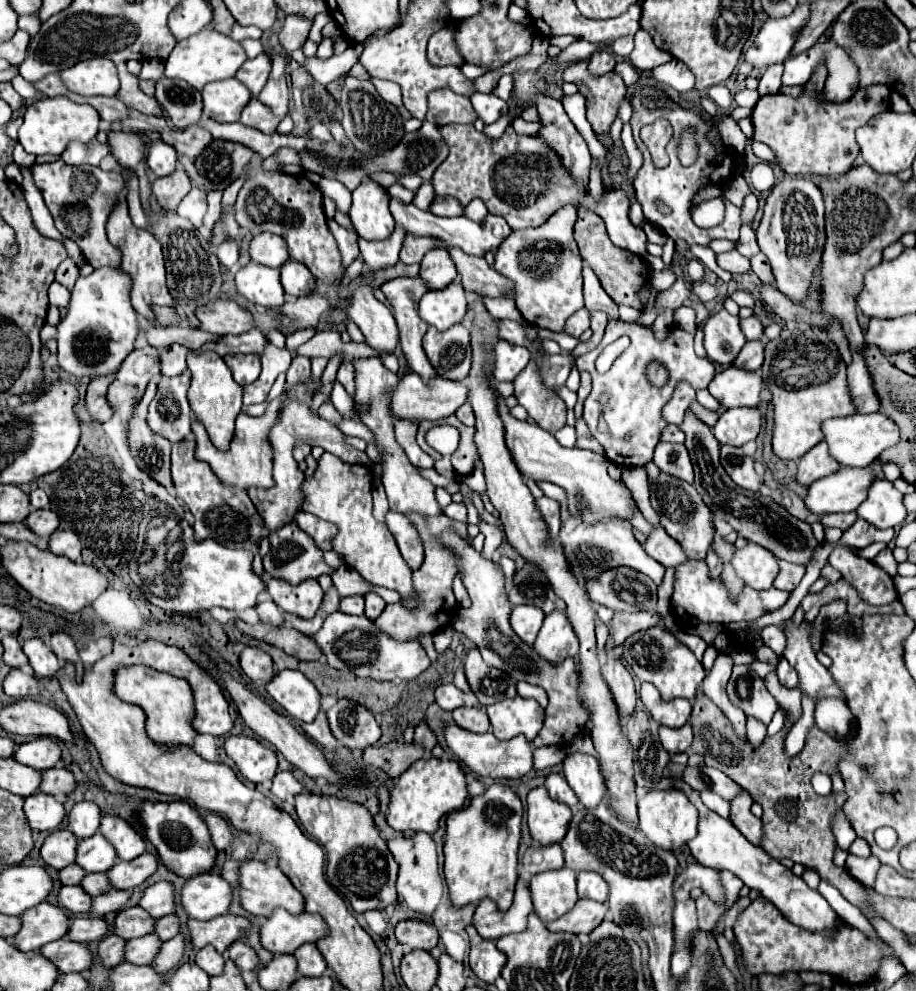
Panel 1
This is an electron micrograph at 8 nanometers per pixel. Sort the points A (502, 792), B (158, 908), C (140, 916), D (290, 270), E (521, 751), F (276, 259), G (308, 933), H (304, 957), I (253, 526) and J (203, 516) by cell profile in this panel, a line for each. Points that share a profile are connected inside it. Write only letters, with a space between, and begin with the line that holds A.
A
B
C
D
E
F
G
H
I J

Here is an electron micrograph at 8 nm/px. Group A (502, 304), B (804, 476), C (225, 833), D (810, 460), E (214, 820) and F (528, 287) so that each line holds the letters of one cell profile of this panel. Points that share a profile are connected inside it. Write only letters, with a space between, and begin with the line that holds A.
A
B D
C E
F

